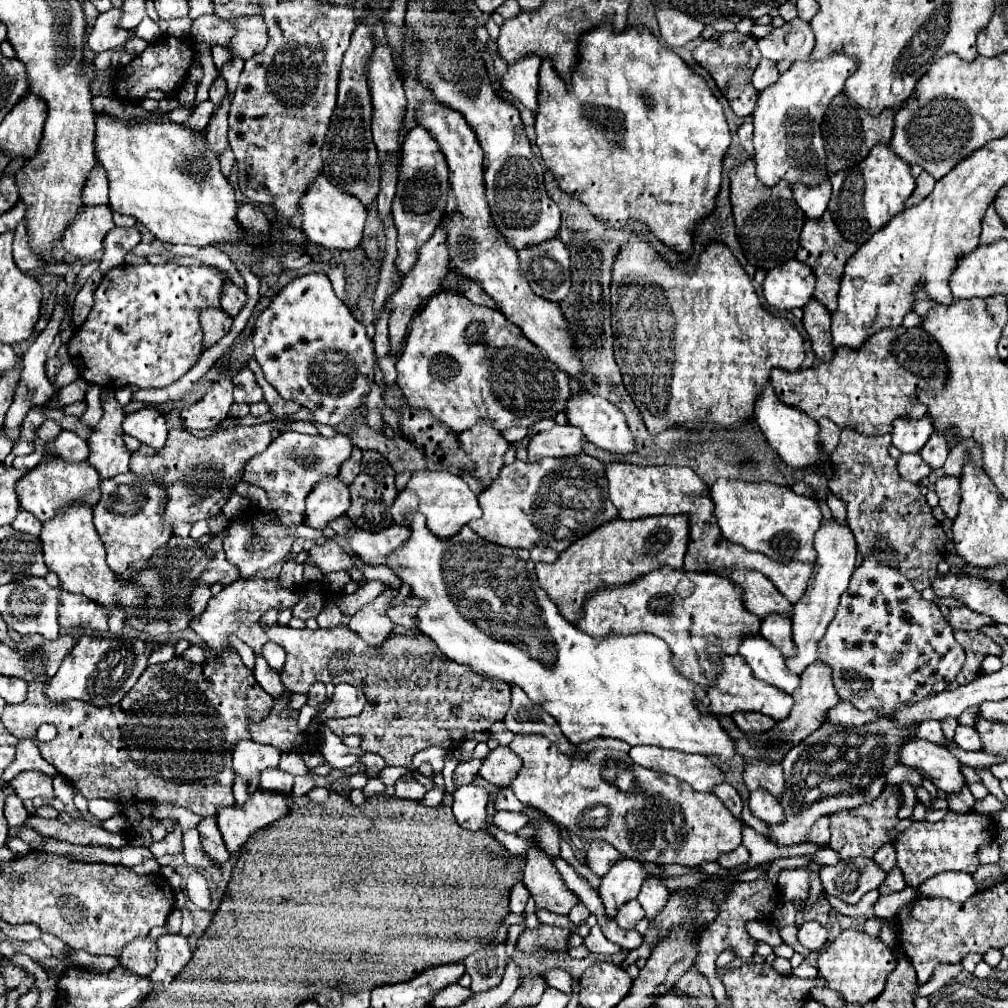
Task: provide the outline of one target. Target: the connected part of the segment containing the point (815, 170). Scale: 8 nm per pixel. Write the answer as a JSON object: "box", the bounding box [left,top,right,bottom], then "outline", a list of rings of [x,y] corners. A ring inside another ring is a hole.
{"box":[754,51,858,187],"outline":[[[834,51],[830,57],[820,59],[820,61],[812,61],[812,59],[804,59],[804,61],[796,61],[792,63],[792,67],[788,71],[784,71],[778,81],[770,87],[766,87],[756,103],[754,109],[754,161],[756,161],[756,175],[758,179],[772,187],[776,185],[780,179],[788,181],[790,185],[796,181],[802,181],[804,185],[818,185],[820,179],[826,173],[826,153],[824,153],[824,143],[822,143],[822,135],[820,135],[820,123],[824,117],[824,111],[828,107],[828,103],[844,89],[844,83],[850,75],[854,75],[854,71],[858,69],[858,59],[848,57],[844,51]]]}

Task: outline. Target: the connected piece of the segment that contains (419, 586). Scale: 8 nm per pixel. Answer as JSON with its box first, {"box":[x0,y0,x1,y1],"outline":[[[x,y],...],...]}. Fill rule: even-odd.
{"box":[388,511,734,761],"outline":[[[412,511],[412,515],[408,515],[408,529],[410,529],[410,537],[408,541],[404,541],[400,545],[400,549],[396,549],[392,555],[388,555],[388,567],[396,573],[396,577],[410,585],[410,597],[416,597],[420,601],[424,601],[414,617],[416,625],[420,627],[420,631],[424,635],[428,635],[436,645],[438,649],[452,661],[460,663],[460,665],[466,665],[470,669],[474,669],[478,675],[484,675],[486,679],[494,679],[494,681],[504,681],[504,683],[510,683],[510,685],[518,685],[520,689],[524,689],[524,693],[530,697],[532,703],[540,705],[546,713],[550,713],[562,733],[566,735],[566,739],[574,745],[582,743],[582,741],[588,741],[588,739],[594,739],[594,737],[616,737],[616,739],[622,739],[626,741],[628,745],[656,745],[656,747],[664,747],[664,749],[678,749],[678,751],[684,751],[684,753],[700,753],[700,755],[718,755],[720,759],[724,761],[730,761],[730,757],[734,755],[734,743],[732,739],[722,731],[722,727],[718,725],[718,719],[710,713],[708,715],[708,697],[706,697],[706,691],[696,685],[694,681],[686,679],[672,663],[672,651],[670,647],[662,641],[662,639],[656,639],[656,635],[652,633],[634,633],[634,635],[620,635],[620,633],[606,633],[604,637],[592,637],[584,631],[580,631],[578,627],[574,627],[572,623],[568,623],[556,603],[552,603],[552,599],[548,597],[548,593],[538,585],[538,577],[536,577],[536,571],[534,571],[534,561],[530,559],[530,551],[528,549],[512,549],[512,547],[502,547],[502,545],[496,545],[496,543],[490,543],[486,539],[482,539],[478,533],[474,533],[468,525],[464,525],[454,537],[448,537],[448,539],[440,539],[436,537],[428,527],[426,527],[426,519],[422,513],[416,513]],[[546,653],[552,653],[556,659],[552,665],[546,665],[542,661],[542,657]]]}

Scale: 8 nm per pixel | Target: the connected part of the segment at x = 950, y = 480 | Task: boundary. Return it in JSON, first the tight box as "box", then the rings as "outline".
{"box":[936,477,960,519],"outline":[[[940,477],[936,481],[936,495],[940,499],[940,507],[948,519],[958,515],[960,503],[960,479],[958,477]]]}

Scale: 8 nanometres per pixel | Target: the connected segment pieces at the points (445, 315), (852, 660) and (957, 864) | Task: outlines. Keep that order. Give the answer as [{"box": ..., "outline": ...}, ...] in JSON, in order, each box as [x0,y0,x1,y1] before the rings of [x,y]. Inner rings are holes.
[{"box":[396,291,572,433],"outline":[[[438,291],[432,295],[422,311],[412,319],[410,335],[396,363],[396,371],[396,383],[402,389],[406,401],[412,407],[432,411],[438,421],[456,433],[466,431],[482,417],[492,419],[500,431],[506,431],[508,427],[528,429],[534,423],[564,411],[566,401],[572,395],[568,377],[524,337],[520,327],[508,321],[500,311],[474,305],[466,297],[452,295],[448,291]]]},{"box":[818,553,964,713],"outline":[[[872,553],[858,565],[848,591],[842,595],[838,611],[818,645],[818,659],[832,667],[834,685],[840,699],[848,699],[856,709],[880,709],[892,713],[898,703],[920,701],[930,693],[944,691],[964,665],[964,649],[956,643],[954,631],[944,621],[940,609],[920,597],[902,571],[880,563]]]},{"box":[894,809,990,889],"outline":[[[952,809],[946,811],[944,819],[922,825],[922,821],[912,821],[912,825],[894,841],[896,847],[896,865],[902,869],[906,877],[906,885],[918,889],[926,879],[942,873],[942,871],[964,871],[974,873],[980,865],[978,849],[990,841],[990,819],[976,811],[956,813]]]}]

